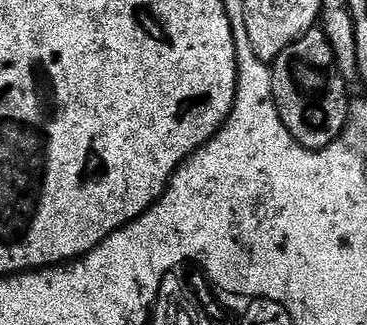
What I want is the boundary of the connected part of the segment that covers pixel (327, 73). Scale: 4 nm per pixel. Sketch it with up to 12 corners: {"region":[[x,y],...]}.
{"region":[[322,27],[270,62],[281,123],[306,149],[338,141],[349,83]]}

